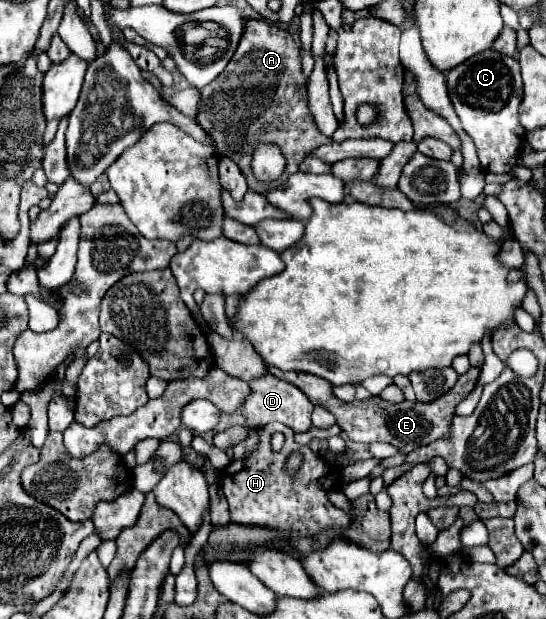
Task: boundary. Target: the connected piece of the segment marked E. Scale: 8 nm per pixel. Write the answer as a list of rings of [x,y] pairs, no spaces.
[[[265,364],[267,370],[281,378],[287,380],[291,384],[295,384],[297,388],[301,388],[307,398],[315,404],[321,406],[325,410],[329,410],[331,414],[337,416],[337,422],[341,426],[341,430],[349,436],[349,440],[361,442],[361,444],[371,444],[371,442],[389,442],[395,448],[399,448],[399,452],[407,454],[413,452],[419,446],[427,446],[439,438],[447,438],[451,436],[451,420],[455,416],[455,406],[469,396],[469,392],[475,388],[477,384],[477,376],[479,376],[479,368],[469,368],[469,372],[465,372],[463,376],[459,376],[457,384],[451,388],[451,392],[447,392],[445,396],[441,396],[435,402],[429,404],[421,404],[421,402],[401,402],[401,404],[389,404],[383,398],[371,398],[367,402],[343,402],[339,398],[333,396],[333,386],[327,384],[327,380],[321,380],[319,376],[311,376],[305,372],[283,372],[279,368],[271,368],[269,364]]]

